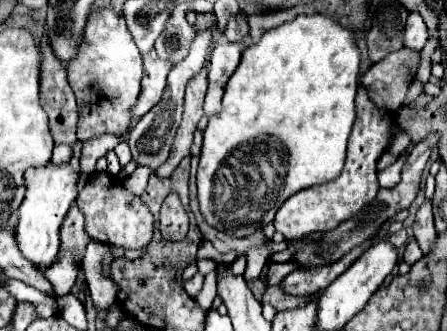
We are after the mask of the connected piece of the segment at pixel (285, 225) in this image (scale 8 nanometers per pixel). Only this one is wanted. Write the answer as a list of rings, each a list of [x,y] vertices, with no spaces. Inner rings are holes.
[[[361,88],[355,98],[355,124],[353,132],[349,136],[347,146],[347,160],[341,176],[333,182],[325,182],[321,186],[313,186],[307,190],[297,192],[295,196],[287,198],[285,204],[275,214],[275,230],[285,236],[285,240],[303,238],[311,232],[325,232],[333,230],[353,214],[357,214],[365,204],[369,204],[377,190],[377,160],[387,150],[389,142],[393,138],[393,118],[391,112],[379,110],[367,96],[367,90]]]

